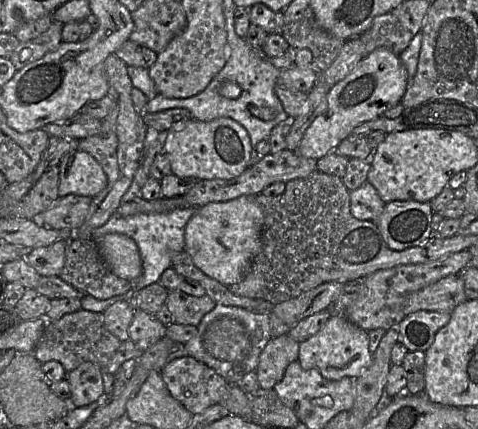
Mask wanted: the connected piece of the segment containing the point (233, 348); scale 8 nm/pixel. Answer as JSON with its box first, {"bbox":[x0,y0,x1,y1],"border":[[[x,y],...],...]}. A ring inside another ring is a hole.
{"bbox":[168,304,271,383],"border":[[[216,304],[197,326],[198,333],[184,344],[176,344],[168,361],[190,355],[208,367],[228,383],[238,382],[244,375],[255,371],[262,350],[271,337],[271,318],[269,314],[258,314],[245,308]]]}

